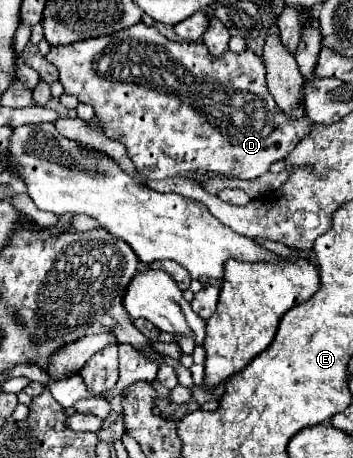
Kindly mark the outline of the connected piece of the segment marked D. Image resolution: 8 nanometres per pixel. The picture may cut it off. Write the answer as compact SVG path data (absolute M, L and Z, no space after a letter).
M137 23L135 27L121 29L113 35L53 47L47 57L59 69L59 81L63 83L65 93L77 95L81 103L95 109L105 135L127 147L135 169L145 179L257 179L269 171L271 163L285 159L313 125L307 117L291 121L275 107L275 99L265 83L263 59L251 49L243 53L227 51L215 57L205 43L169 41L155 27Z

